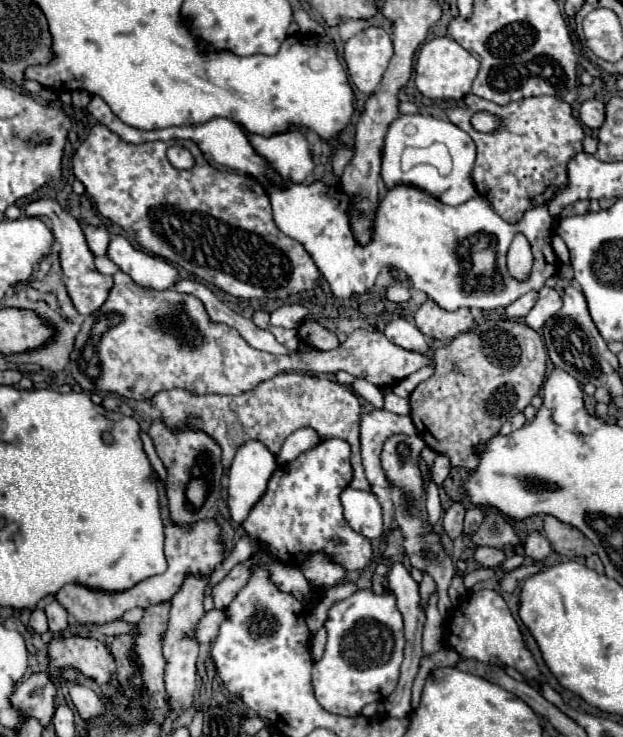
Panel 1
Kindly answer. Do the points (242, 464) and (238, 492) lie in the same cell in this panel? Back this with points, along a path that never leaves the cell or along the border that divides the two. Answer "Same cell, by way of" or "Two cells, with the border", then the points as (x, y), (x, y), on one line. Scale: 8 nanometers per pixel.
Same cell, by way of (237, 479)

